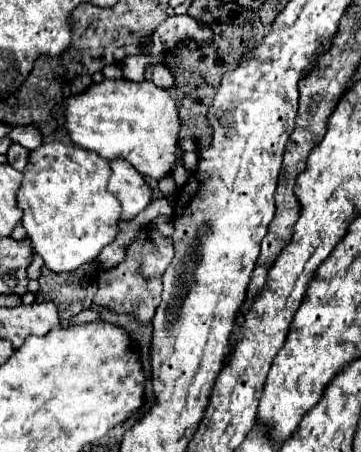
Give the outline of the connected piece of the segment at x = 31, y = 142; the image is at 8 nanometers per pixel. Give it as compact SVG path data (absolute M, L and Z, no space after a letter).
M28 124L28 126L18 126L12 130L12 140L22 144L28 150L36 150L42 144L42 130L36 124Z

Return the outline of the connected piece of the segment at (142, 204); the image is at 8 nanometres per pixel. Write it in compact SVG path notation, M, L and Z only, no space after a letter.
M110 160L112 176L108 182L108 190L120 200L122 204L122 220L132 220L138 216L152 200L152 190L140 176L130 162L124 160Z

